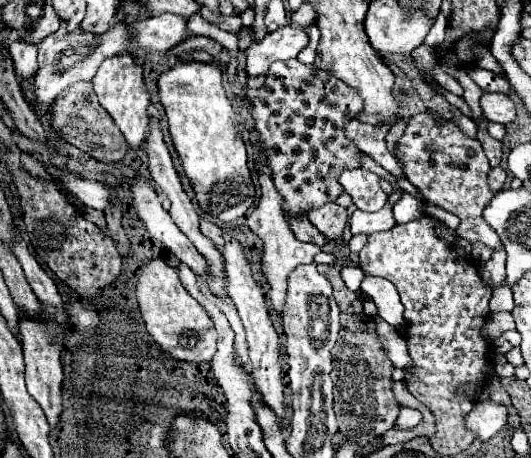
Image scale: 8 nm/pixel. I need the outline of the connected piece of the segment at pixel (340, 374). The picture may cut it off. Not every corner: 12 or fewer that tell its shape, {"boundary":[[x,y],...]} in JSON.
{"boundary":[[318,265],[342,309],[334,413],[350,441],[394,427],[394,365],[362,297]]}

